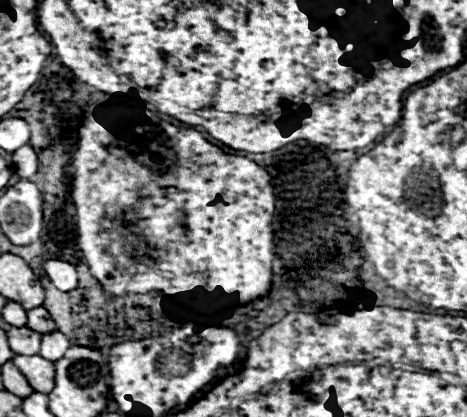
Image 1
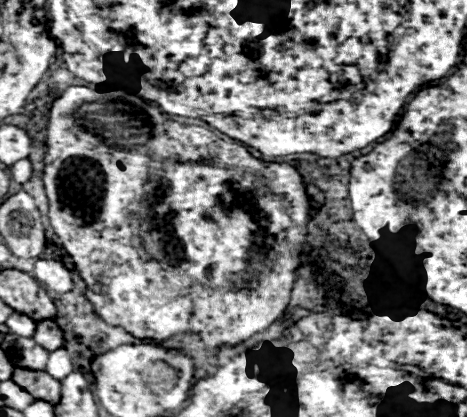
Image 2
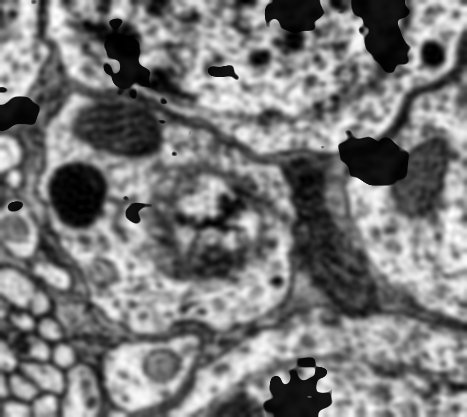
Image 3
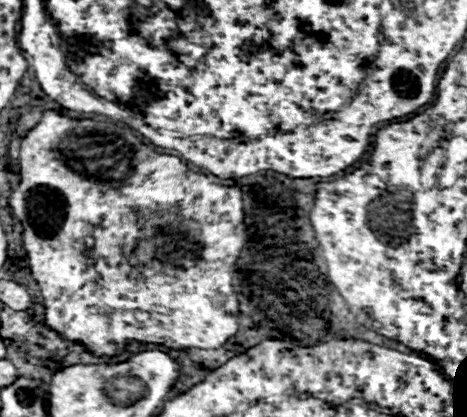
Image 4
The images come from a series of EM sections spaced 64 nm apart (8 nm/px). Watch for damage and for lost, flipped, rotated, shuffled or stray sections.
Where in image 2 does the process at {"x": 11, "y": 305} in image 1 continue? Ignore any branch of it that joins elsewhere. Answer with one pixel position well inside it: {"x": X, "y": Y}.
{"x": 19, "y": 324}

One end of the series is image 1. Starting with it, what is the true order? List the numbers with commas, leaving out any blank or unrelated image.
1, 4, 3, 2

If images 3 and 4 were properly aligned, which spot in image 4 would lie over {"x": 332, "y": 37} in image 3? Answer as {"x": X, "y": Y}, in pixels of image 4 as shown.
{"x": 294, "y": 58}

